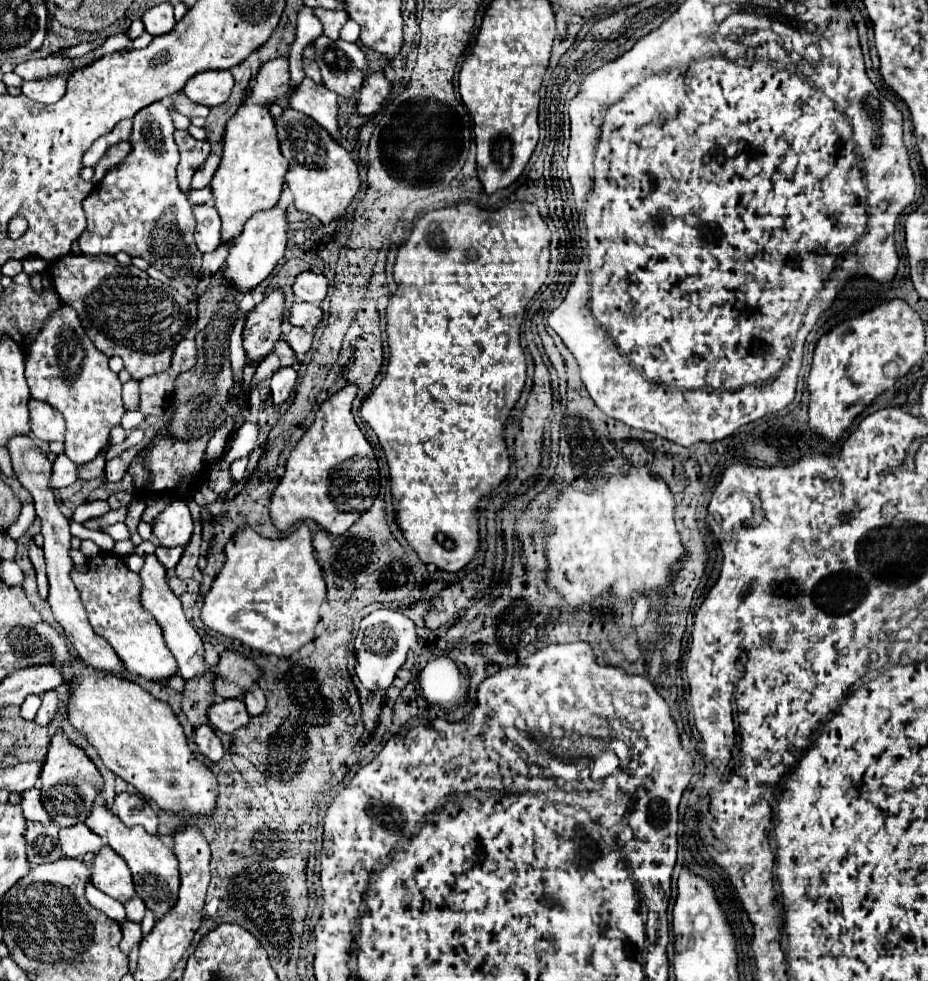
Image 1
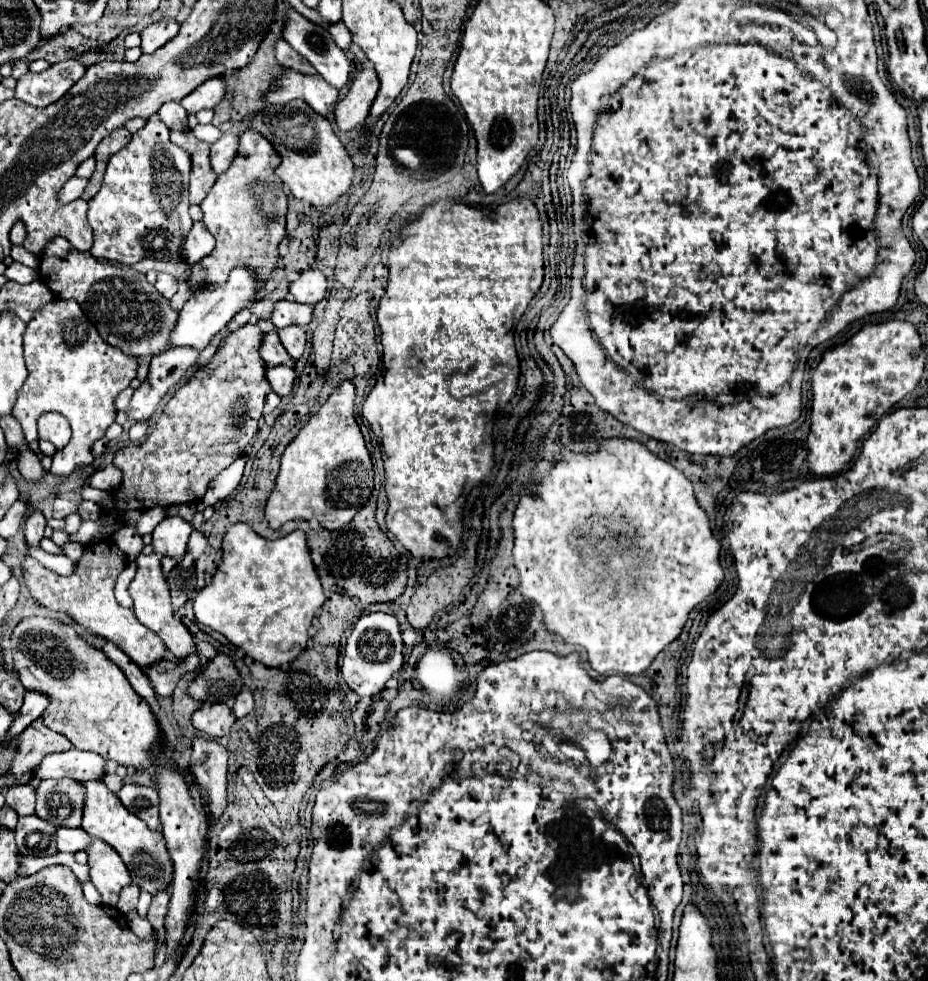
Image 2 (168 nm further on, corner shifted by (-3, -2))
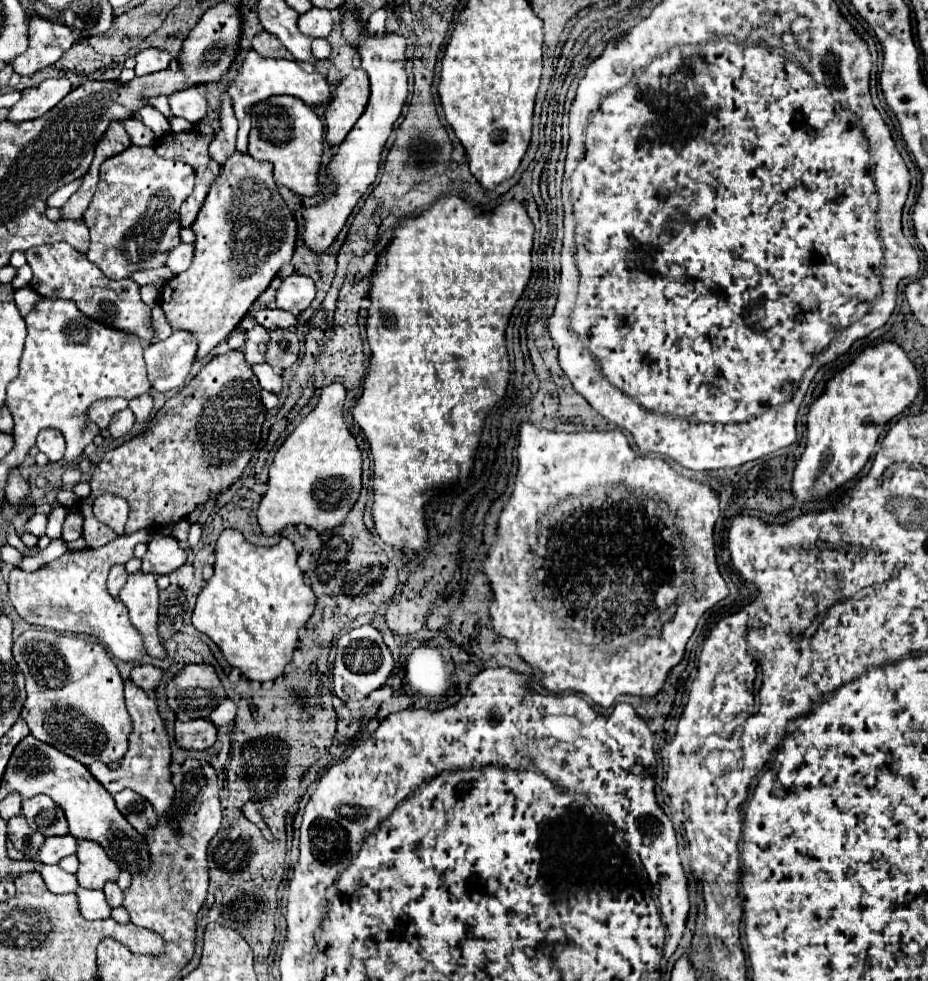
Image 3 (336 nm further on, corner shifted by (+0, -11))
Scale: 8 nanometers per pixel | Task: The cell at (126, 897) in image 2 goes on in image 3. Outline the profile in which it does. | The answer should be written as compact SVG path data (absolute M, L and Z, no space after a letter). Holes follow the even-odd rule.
M108 881L108 883L104 885L102 891L104 891L106 901L108 901L110 907L120 907L120 905L122 905L124 895L122 895L122 889L116 885L116 881Z

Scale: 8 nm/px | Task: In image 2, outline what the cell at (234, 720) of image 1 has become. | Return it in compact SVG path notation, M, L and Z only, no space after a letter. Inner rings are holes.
M211 704L211 706L203 706L201 710L197 710L191 720L197 730L209 734L211 738L221 738L229 734L237 718L227 704Z

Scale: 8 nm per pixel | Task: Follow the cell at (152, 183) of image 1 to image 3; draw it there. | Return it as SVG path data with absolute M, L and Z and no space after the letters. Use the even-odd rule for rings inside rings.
M128 147L124 153L104 161L96 193L84 211L84 223L90 231L90 247L86 257L96 263L110 279L124 279L142 269L156 269L166 263L168 253L180 245L178 213L182 201L194 189L194 169L182 161L168 161L156 155L154 147Z

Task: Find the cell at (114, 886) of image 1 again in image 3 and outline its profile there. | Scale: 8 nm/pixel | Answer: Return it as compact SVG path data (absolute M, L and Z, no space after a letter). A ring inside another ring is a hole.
M80 839L76 857L80 861L76 871L76 879L80 887L102 889L106 881L116 881L118 867L96 841Z

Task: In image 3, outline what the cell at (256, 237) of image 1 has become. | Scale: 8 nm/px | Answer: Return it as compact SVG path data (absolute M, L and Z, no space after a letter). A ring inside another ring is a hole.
M174 331L166 341L148 345L144 359L152 387L160 393L180 389L190 373L196 349L196 337L186 331Z

